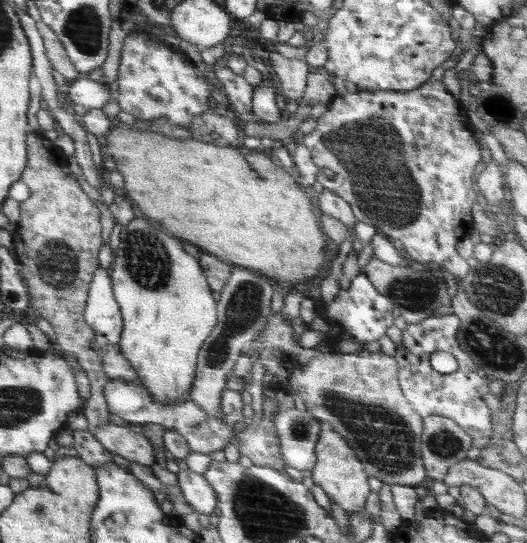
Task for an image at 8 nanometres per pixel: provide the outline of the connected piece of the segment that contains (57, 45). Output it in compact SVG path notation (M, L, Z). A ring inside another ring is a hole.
M38 21L40 32L45 38L48 56L51 58L55 70L63 74L67 80L75 81L80 73L75 62L71 59L66 45L60 40L58 33L46 21Z

